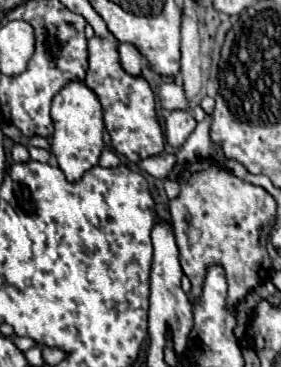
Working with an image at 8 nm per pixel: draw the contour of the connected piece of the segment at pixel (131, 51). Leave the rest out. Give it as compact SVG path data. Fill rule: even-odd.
M120 44L122 68L132 76L142 76L142 54L134 44Z

